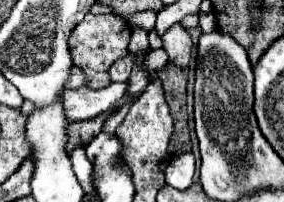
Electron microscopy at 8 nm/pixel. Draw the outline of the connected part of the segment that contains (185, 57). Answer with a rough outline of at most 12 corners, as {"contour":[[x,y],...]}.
{"contour":[[181,24],[163,36],[169,62],[185,68],[191,58],[191,36]]}

